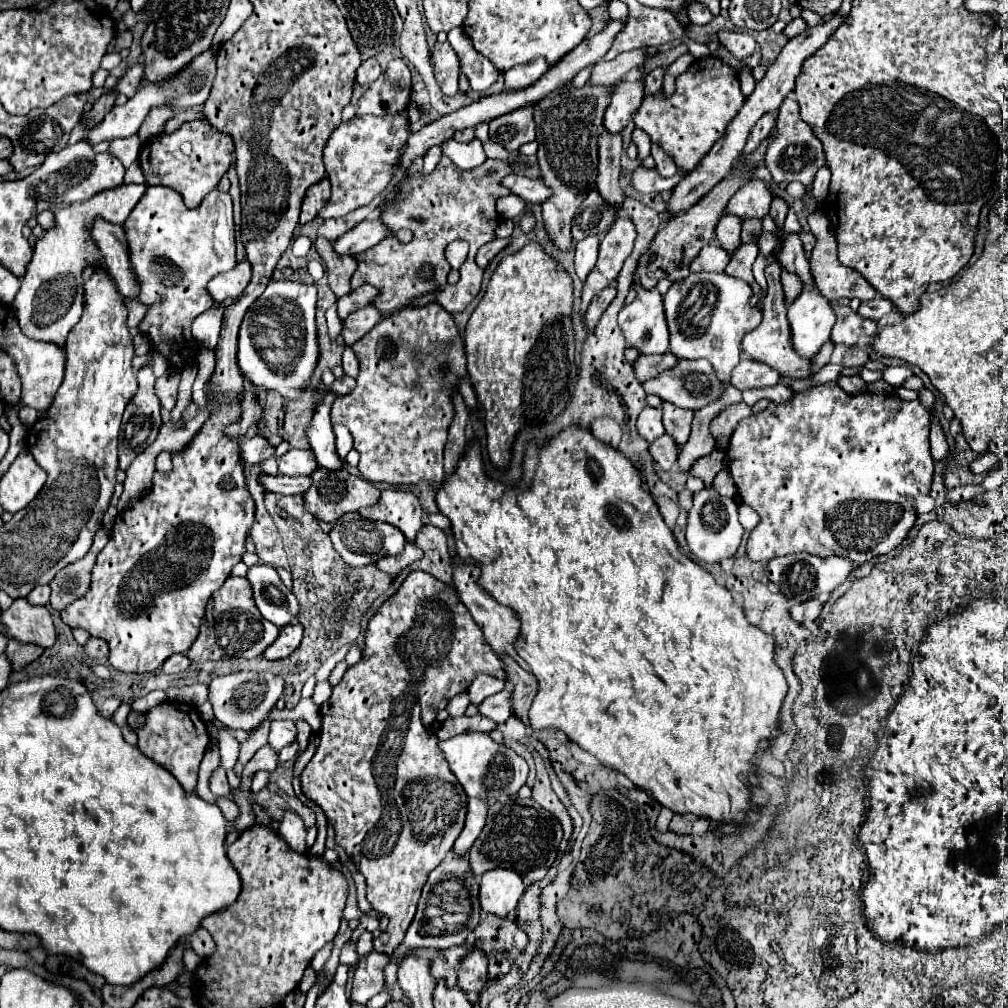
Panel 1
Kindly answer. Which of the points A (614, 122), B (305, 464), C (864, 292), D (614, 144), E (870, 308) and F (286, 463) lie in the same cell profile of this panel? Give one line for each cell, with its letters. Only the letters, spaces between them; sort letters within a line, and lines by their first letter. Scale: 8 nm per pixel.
A
B F
C
D
E

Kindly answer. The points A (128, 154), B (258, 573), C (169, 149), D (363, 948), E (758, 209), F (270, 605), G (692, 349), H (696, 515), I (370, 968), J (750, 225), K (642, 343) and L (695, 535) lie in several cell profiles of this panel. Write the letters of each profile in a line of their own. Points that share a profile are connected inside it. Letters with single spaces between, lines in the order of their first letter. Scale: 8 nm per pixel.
A
B F
C
D
E
G
H L
I
J
K

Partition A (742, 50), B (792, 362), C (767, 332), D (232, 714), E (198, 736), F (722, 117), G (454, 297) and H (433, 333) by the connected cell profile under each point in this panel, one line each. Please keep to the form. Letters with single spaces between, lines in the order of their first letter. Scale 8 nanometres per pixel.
A
B C
D
E
F
G
H

